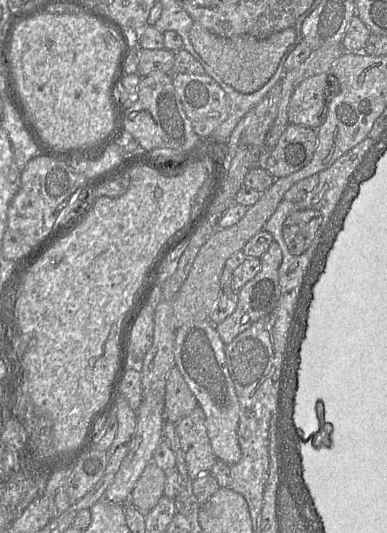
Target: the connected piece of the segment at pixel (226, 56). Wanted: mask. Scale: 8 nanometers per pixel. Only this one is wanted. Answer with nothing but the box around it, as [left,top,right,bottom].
[189,22,296,93]

